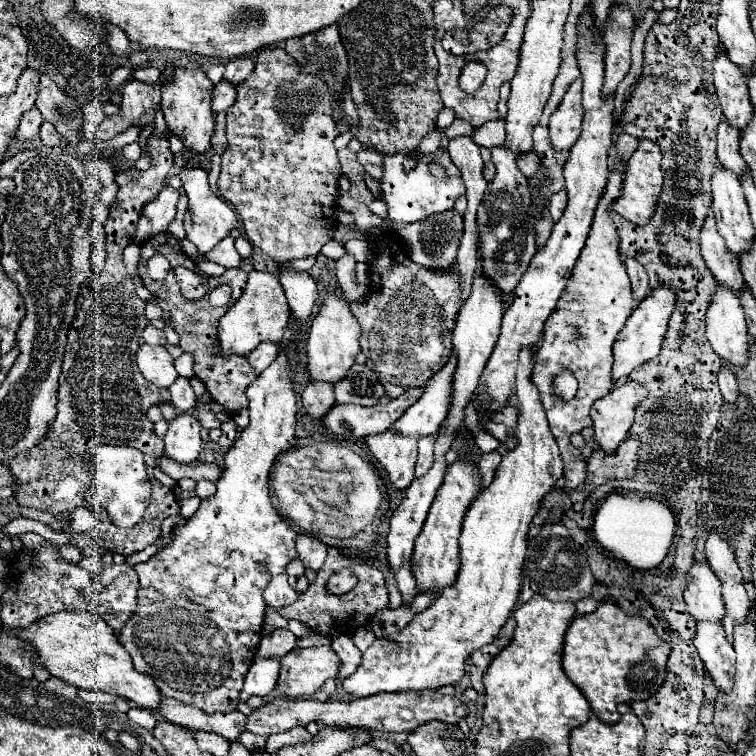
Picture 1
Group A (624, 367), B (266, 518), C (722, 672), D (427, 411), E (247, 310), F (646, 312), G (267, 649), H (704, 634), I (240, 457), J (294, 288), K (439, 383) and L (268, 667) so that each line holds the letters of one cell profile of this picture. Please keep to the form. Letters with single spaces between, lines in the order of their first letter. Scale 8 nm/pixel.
A F
B I
C H
D K
E
G
J
L

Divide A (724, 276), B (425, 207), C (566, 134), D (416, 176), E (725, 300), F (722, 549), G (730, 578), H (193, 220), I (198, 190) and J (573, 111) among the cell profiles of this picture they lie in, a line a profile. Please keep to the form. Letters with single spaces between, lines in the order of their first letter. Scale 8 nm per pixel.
A
B D
C J
E
F G
H I

